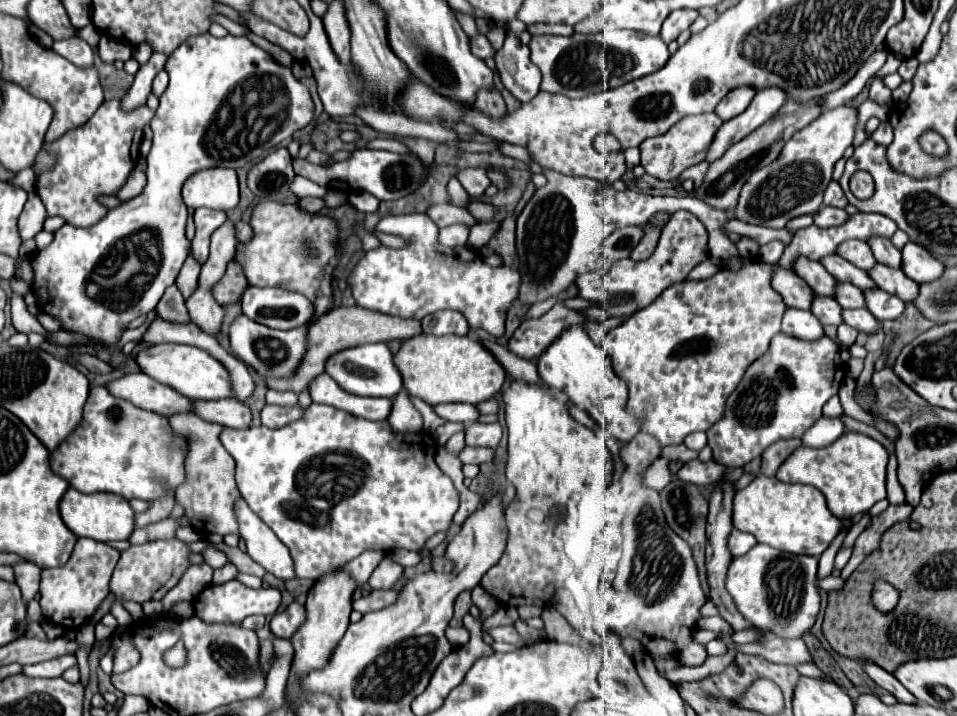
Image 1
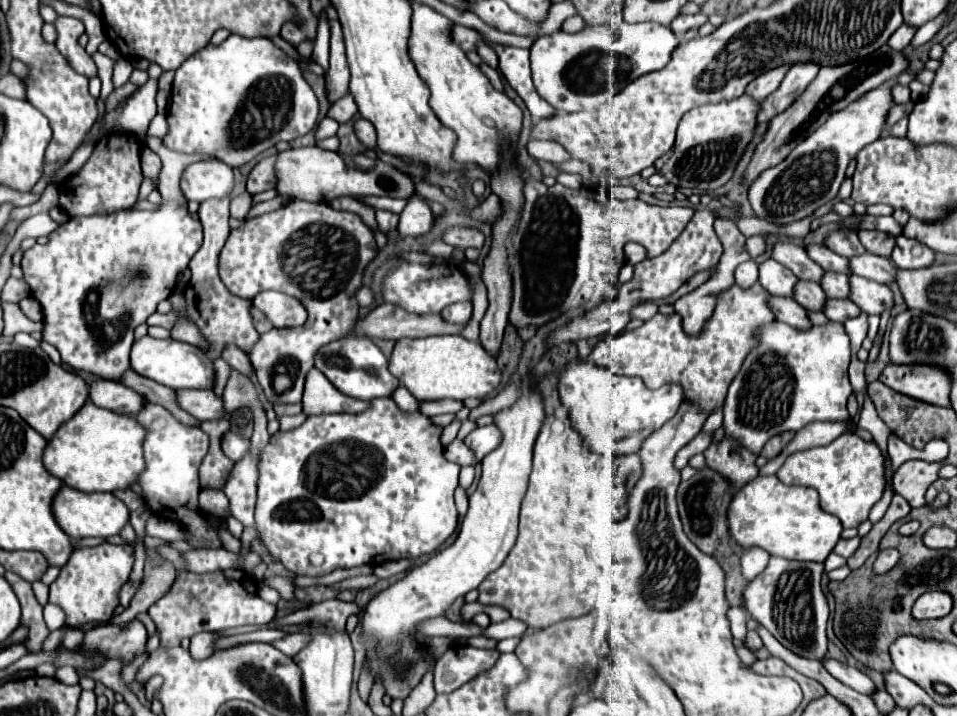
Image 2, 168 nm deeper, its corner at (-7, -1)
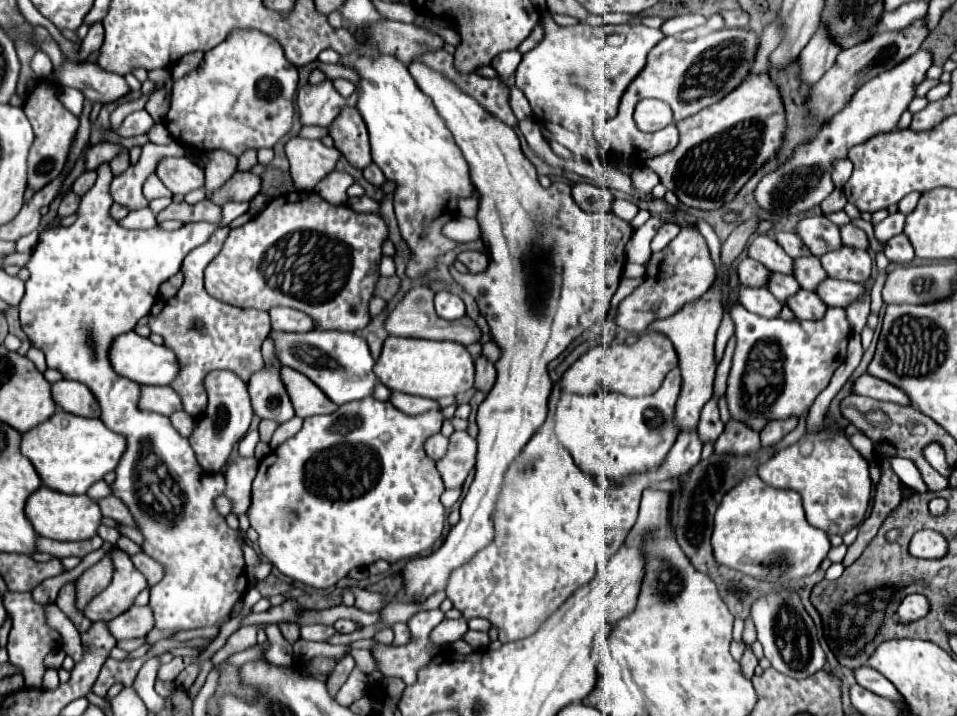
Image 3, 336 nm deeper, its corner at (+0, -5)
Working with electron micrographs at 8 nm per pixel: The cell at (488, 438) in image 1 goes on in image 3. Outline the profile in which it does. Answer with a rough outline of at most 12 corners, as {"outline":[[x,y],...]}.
{"outline":[[450,435],[436,461],[446,489],[460,489],[476,463],[476,441]]}

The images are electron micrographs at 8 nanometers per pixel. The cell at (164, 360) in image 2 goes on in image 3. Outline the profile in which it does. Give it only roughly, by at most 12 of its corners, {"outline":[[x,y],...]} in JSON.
{"outline":[[134,331],[110,345],[118,375],[170,385],[178,363],[170,349]]}

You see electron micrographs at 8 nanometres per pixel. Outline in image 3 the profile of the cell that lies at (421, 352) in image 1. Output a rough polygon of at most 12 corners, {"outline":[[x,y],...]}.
{"outline":[[390,335],[374,373],[428,399],[474,385],[460,343]]}

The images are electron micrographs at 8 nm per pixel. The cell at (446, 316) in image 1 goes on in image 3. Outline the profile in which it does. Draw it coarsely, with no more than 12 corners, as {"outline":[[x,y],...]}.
{"outline":[[448,291],[436,293],[434,307],[444,319],[466,313],[462,299]]}

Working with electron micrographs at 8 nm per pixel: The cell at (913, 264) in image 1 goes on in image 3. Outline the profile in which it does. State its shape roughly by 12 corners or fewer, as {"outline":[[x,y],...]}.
{"outline":[[904,233],[886,241],[884,253],[894,263],[914,259]]}

